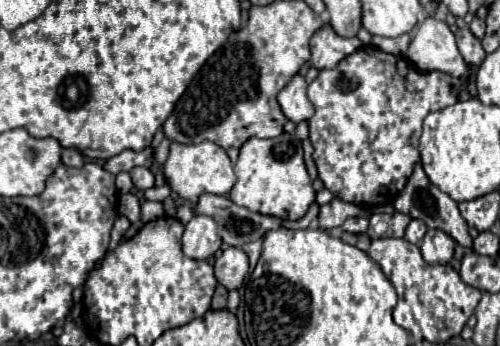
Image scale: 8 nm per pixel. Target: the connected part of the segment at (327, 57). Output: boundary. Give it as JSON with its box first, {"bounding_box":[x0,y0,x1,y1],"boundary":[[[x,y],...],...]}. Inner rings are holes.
{"bounding_box":[310,23,362,69],"boundary":[[[324,23],[310,39],[312,49],[312,65],[316,69],[336,67],[340,59],[360,49],[362,43],[358,37],[342,37],[338,35],[330,23]]]}

